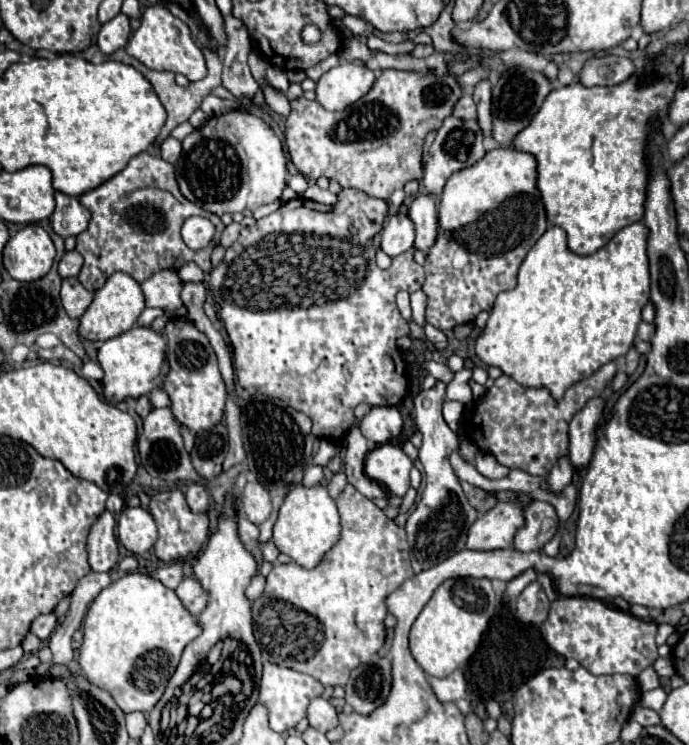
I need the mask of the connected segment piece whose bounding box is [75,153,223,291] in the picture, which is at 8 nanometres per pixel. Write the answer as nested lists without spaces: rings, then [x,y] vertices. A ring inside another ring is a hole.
[[[139,153],[127,163],[121,173],[105,181],[101,187],[81,195],[79,201],[91,211],[91,223],[87,231],[77,235],[75,247],[85,259],[79,281],[89,291],[97,291],[99,287],[103,287],[107,277],[115,271],[123,271],[139,283],[163,269],[177,271],[189,261],[195,261],[205,273],[211,271],[209,255],[219,245],[223,223],[217,215],[203,211],[181,195],[175,179],[175,167],[163,161],[159,155]],[[191,215],[207,217],[217,227],[209,247],[201,251],[191,251],[181,239],[181,225]]]

